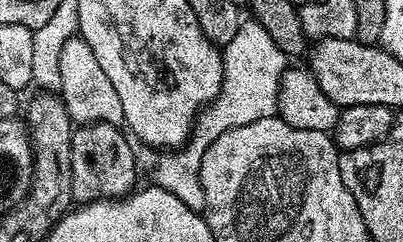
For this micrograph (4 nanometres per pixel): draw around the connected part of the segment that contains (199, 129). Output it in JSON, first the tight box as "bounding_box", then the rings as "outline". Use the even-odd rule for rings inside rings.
{"bounding_box":[153,21,287,212],"outline":[[[253,21],[239,22],[236,37],[224,44],[222,51],[220,93],[207,107],[199,111],[194,127],[190,130],[190,138],[181,147],[159,154],[162,156],[154,167],[153,182],[168,193],[173,193],[175,197],[180,197],[180,201],[184,201],[188,209],[204,212],[204,185],[200,185],[200,161],[208,145],[212,145],[212,141],[216,141],[216,137],[220,137],[220,133],[228,129],[271,118],[278,109],[278,90],[287,66],[287,55],[280,49],[280,45],[276,45],[276,41],[272,41],[272,37],[268,37],[264,25]]]}

